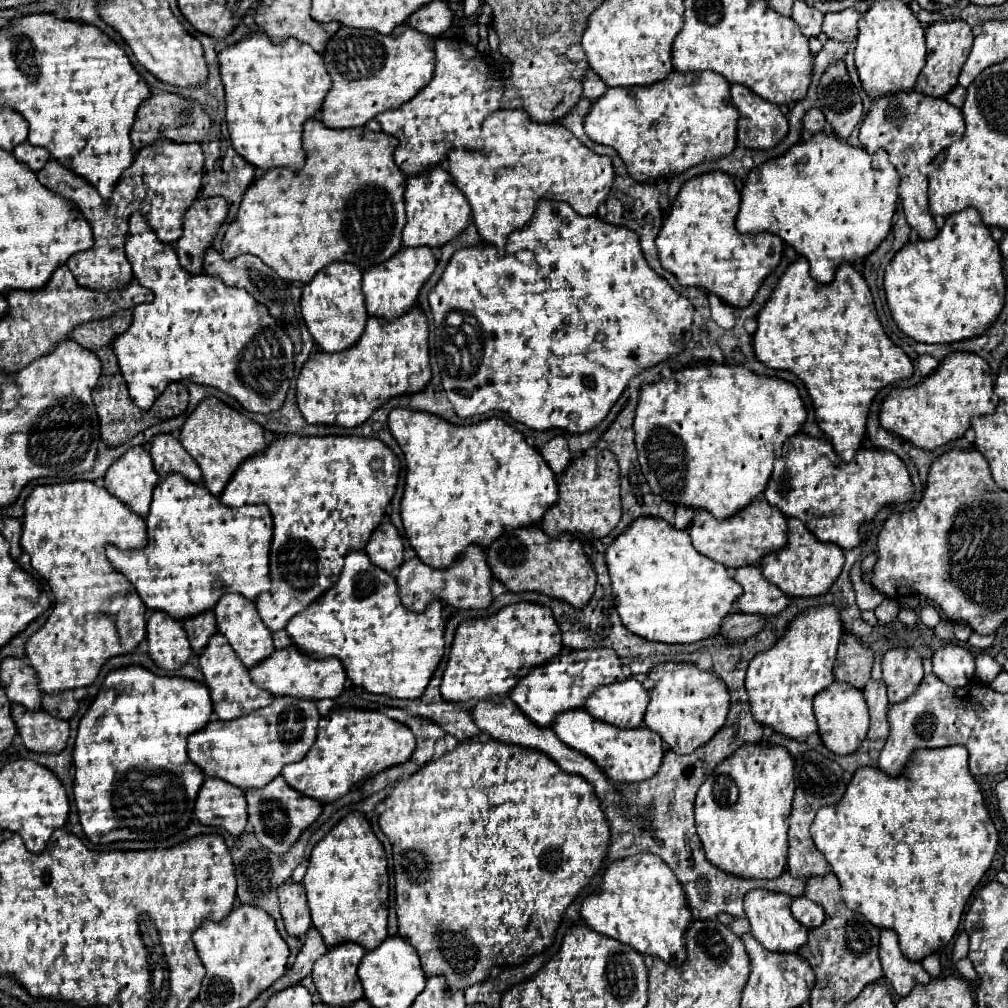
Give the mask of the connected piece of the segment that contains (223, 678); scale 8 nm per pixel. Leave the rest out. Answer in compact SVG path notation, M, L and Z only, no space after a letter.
M214 633L208 639L208 645L198 655L198 667L204 673L204 681L210 689L214 711L216 711L218 719L222 719L222 721L230 721L232 717L240 717L240 713L252 713L252 709L260 709L260 707L272 703L272 695L264 693L264 689L260 689L252 683L248 669L236 657L236 653L228 645L226 637L222 637L220 633Z

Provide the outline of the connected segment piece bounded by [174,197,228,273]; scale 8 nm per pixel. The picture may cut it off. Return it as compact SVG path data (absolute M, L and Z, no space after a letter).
M208 197L196 199L184 213L182 235L174 243L180 265L188 269L188 273L202 271L202 255L204 249L210 247L220 223L226 219L228 205L224 197Z

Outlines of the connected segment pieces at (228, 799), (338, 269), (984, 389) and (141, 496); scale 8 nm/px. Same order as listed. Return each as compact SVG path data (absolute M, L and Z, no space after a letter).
M206 777L196 797L194 813L202 825L224 827L232 835L240 835L248 817L244 791L218 777Z
M332 261L322 271L318 271L312 277L312 281L308 281L304 285L302 299L300 299L302 317L304 317L304 323L310 331L310 335L314 337L316 345L322 351L338 353L342 349L352 347L358 341L358 337L362 335L368 313L364 309L360 277L362 277L362 271L356 265L352 265L348 261Z
M950 353L940 367L920 383L900 389L894 387L880 405L880 423L894 435L922 449L936 449L964 435L974 415L994 413L998 397L994 395L994 373L990 365L976 353Z
M144 447L128 449L104 475L104 487L142 517L150 509L156 483L158 475L152 469L152 459Z

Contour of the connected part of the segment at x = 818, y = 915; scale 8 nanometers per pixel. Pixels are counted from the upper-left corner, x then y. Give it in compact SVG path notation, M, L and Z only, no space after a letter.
M800 895L800 897L796 897L796 899L792 901L792 915L794 915L804 927L808 927L808 929L822 925L822 921L824 921L824 917L826 917L824 909L822 909L818 903L814 903L814 901L810 901L808 897L804 897L804 895Z

